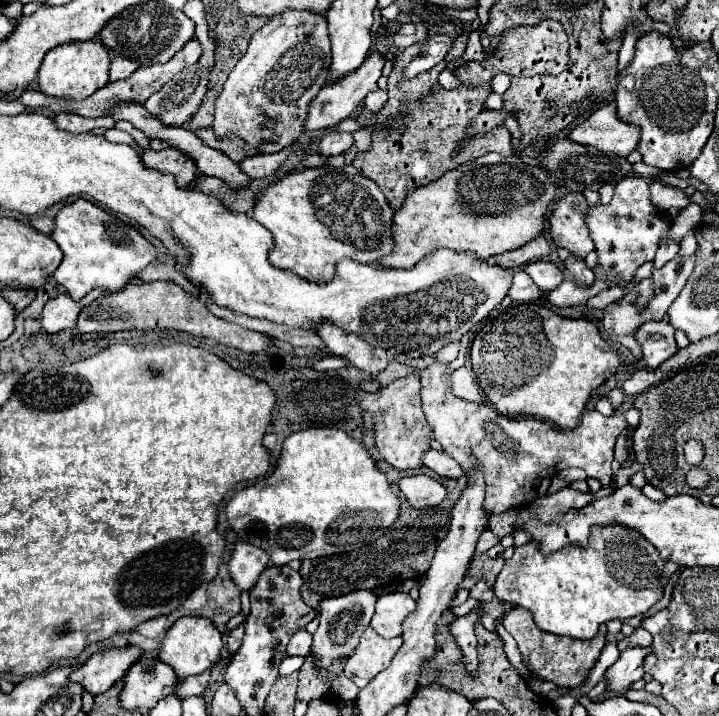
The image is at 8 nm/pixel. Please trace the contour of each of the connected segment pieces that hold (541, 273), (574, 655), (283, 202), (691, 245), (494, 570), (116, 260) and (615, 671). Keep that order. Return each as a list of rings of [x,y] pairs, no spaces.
[[[549,259],[528,263],[525,273],[541,291],[553,291],[563,281],[563,271]]]
[[[511,609],[509,613],[505,613],[503,617],[503,627],[513,635],[513,639],[517,641],[517,647],[521,651],[521,659],[523,659],[523,665],[533,673],[537,675],[539,679],[545,679],[545,681],[551,681],[559,687],[579,687],[585,683],[585,677],[595,661],[599,659],[599,653],[605,645],[605,625],[599,627],[599,633],[593,637],[593,639],[587,639],[587,641],[581,641],[581,639],[571,639],[571,637],[557,637],[553,633],[545,633],[541,631],[535,621],[533,621],[533,615],[531,611],[527,609]]]
[[[315,167],[303,169],[301,173],[289,173],[259,193],[253,217],[273,233],[275,249],[269,255],[271,265],[291,271],[311,283],[329,283],[335,277],[335,267],[341,259],[375,263],[393,251],[393,215],[395,209],[389,207],[381,189],[371,179],[359,175],[359,171],[355,177],[347,177],[343,171],[331,167]]]
[[[689,231],[681,241],[679,241],[679,255],[689,255],[691,251],[697,251],[697,239],[695,239],[695,231]]]
[[[487,555],[475,557],[475,559],[471,561],[469,573],[467,573],[467,577],[471,577],[471,581],[465,579],[465,581],[461,583],[461,589],[471,589],[471,587],[475,587],[475,583],[477,583],[479,579],[487,579],[489,587],[493,587],[495,577],[497,577],[499,571],[503,569],[503,563],[505,563],[503,557],[497,557],[497,559],[489,559]]]
[[[77,199],[57,213],[51,239],[63,251],[63,261],[53,273],[53,279],[63,285],[75,301],[83,299],[95,287],[103,287],[107,293],[121,291],[157,257],[157,247],[135,227],[119,221],[87,199]]]
[[[633,647],[621,653],[621,657],[605,671],[605,693],[609,695],[623,695],[631,683],[643,677],[643,659],[651,649]]]

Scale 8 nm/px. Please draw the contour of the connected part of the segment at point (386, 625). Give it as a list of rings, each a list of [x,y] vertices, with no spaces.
[[[385,593],[377,599],[377,611],[371,619],[371,627],[381,637],[401,635],[403,619],[415,611],[415,601],[407,593]]]

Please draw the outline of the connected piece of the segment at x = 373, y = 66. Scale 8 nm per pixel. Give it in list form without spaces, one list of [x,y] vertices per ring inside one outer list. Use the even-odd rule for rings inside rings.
[[[371,53],[363,61],[363,65],[359,69],[351,71],[351,75],[343,75],[343,79],[335,79],[335,81],[329,81],[327,85],[323,85],[321,91],[319,91],[319,95],[311,103],[311,109],[307,113],[307,119],[303,121],[303,133],[309,133],[313,129],[329,129],[329,127],[335,127],[335,123],[339,123],[345,117],[349,117],[351,113],[355,113],[361,107],[361,101],[365,99],[365,95],[371,89],[377,89],[377,79],[381,77],[383,63],[385,63],[385,59],[381,57],[381,53]]]

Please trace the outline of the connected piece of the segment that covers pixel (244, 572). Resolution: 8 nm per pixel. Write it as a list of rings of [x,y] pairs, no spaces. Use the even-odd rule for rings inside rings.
[[[239,541],[233,547],[229,559],[229,573],[241,591],[251,589],[257,583],[261,571],[267,567],[269,567],[269,555],[261,547],[255,547],[247,541]]]

